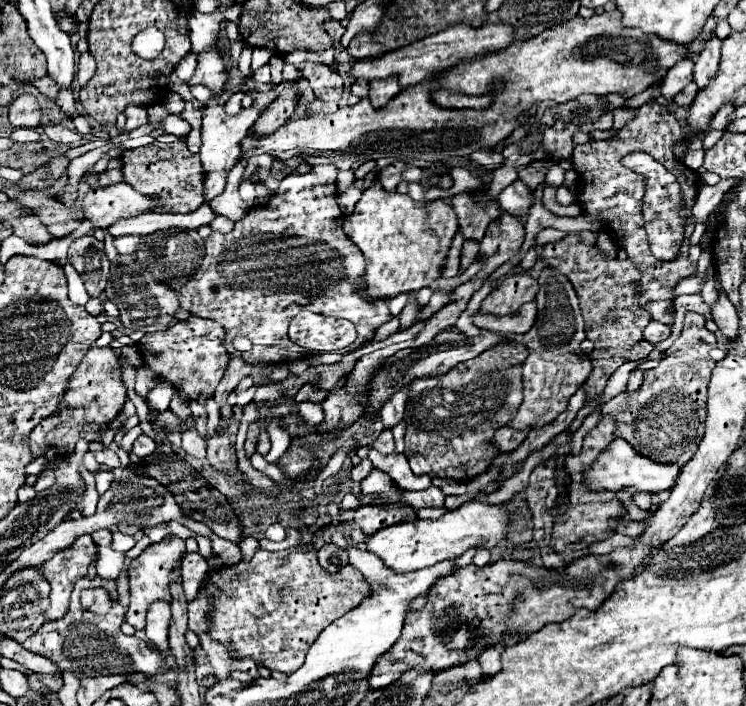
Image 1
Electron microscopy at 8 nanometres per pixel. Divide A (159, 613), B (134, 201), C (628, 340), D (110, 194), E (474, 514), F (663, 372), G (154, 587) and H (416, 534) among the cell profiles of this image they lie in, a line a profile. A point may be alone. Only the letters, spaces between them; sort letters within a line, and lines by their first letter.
A
B D
C
E H
F
G

